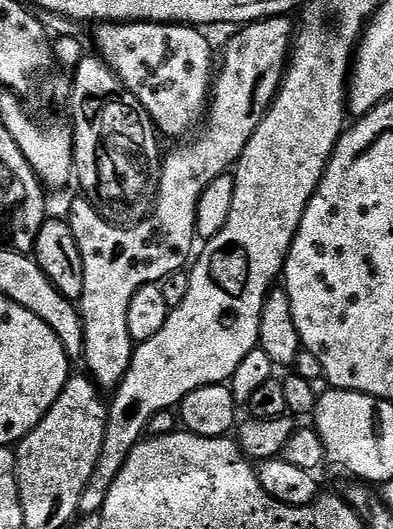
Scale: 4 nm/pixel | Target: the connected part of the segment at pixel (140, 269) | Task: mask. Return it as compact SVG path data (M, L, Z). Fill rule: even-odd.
M270 16L233 32L236 33L224 48L224 61L221 64L219 61L214 76L202 127L187 142L177 143L180 145L169 156L167 153L163 157L158 172L156 202L147 220L127 226L112 224L87 198L74 201L72 209L66 213L82 254L84 271L84 289L78 302L84 323L82 363L88 367L85 368L87 375L101 390L114 390L132 365L134 342L124 321L130 298L134 298L142 286L159 284L166 274L181 271L193 259L192 243L198 240L196 211L202 190L238 163L254 130L258 130L273 98L280 91L292 51L293 21L287 16Z

